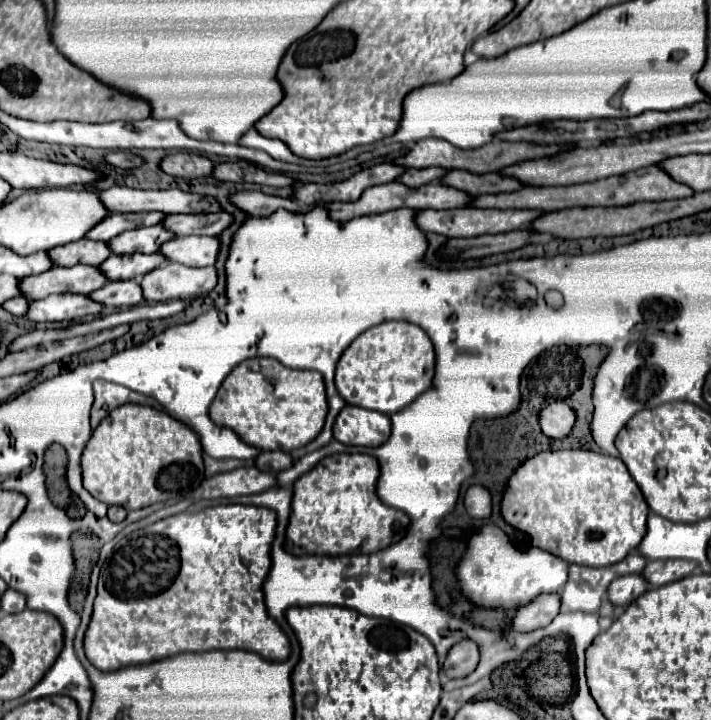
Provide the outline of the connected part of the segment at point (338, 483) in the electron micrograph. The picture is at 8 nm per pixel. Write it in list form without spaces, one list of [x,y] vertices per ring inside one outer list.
[[[337,453],[319,461],[293,487],[293,511],[287,527],[287,551],[293,555],[375,553],[407,531],[409,517],[381,503],[375,493],[379,461],[363,453]]]

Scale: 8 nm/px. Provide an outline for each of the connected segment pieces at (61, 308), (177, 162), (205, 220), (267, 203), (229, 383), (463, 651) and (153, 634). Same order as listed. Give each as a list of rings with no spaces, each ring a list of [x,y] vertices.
[[[61,293],[53,297],[45,297],[39,301],[31,301],[31,309],[27,317],[31,321],[79,321],[87,315],[99,315],[103,305],[93,301],[87,295],[75,293]]]
[[[179,151],[179,153],[171,153],[161,161],[161,169],[167,175],[173,177],[181,177],[181,179],[199,179],[199,177],[209,177],[215,171],[215,163],[205,157],[205,155],[197,155],[197,153],[189,153],[189,151]]]
[[[227,211],[197,213],[197,215],[169,215],[165,217],[165,229],[173,229],[177,235],[219,235],[235,217]]]
[[[259,191],[235,193],[235,195],[231,195],[231,201],[239,209],[247,211],[253,217],[271,215],[279,207],[285,207],[289,211],[295,211],[295,203],[291,199],[283,199],[283,197],[275,197],[275,195],[265,195],[265,193],[259,193]]]
[[[251,357],[241,361],[223,381],[209,407],[211,419],[237,431],[237,435],[261,451],[281,449],[291,453],[305,447],[321,433],[329,405],[323,375],[317,371],[297,371],[281,365],[277,359]]]
[[[463,639],[453,649],[449,651],[443,669],[445,673],[455,679],[455,677],[467,677],[479,663],[479,645],[473,639]]]
[[[217,505],[217,507],[207,507],[203,511],[177,513],[131,533],[129,539],[121,543],[119,549],[113,551],[113,555],[107,559],[99,575],[95,609],[89,629],[85,633],[85,653],[89,661],[93,661],[97,669],[109,671],[109,669],[123,669],[125,665],[143,665],[143,663],[161,661],[163,657],[173,657],[185,651],[205,651],[205,649],[253,649],[253,653],[261,653],[261,657],[269,661],[287,661],[291,653],[289,639],[269,617],[263,601],[263,583],[271,569],[271,543],[275,539],[275,529],[277,529],[277,513],[273,513],[273,509],[253,507],[253,505]]]

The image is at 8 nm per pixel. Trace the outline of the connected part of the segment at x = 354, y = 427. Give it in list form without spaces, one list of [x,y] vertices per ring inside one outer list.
[[[345,405],[335,421],[333,435],[345,445],[371,447],[375,443],[383,443],[377,439],[385,439],[391,435],[391,421],[385,413],[363,409],[357,405]]]

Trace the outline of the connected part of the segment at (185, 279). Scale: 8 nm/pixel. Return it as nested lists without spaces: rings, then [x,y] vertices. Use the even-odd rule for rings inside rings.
[[[165,263],[161,269],[153,269],[141,281],[143,293],[147,301],[171,301],[171,299],[185,299],[197,293],[209,293],[217,285],[217,269],[215,267],[187,267],[181,263]]]

